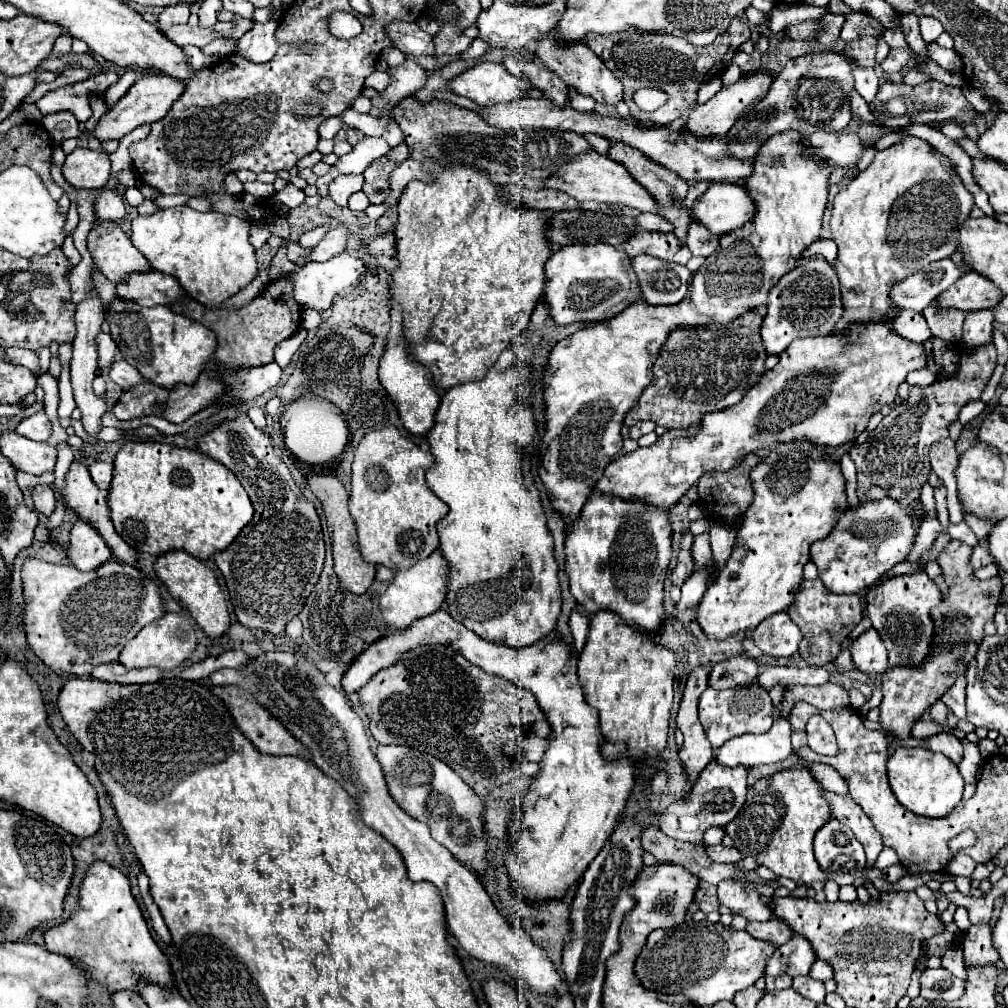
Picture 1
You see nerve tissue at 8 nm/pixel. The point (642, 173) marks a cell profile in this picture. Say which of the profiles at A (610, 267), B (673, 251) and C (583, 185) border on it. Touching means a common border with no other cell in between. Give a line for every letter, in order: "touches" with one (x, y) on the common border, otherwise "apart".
A: apart
B: touches (678, 237)
C: touches (635, 180)

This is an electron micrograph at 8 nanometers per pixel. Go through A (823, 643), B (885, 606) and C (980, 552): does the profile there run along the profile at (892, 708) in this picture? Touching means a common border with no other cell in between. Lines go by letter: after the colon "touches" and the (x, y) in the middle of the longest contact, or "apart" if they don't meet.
A: apart
B: touches (931, 642)
C: touches (970, 560)

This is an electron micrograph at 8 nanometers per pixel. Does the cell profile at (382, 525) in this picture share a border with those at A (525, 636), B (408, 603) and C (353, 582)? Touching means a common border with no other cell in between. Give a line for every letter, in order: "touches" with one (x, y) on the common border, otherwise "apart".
A: touches (438, 496)
B: touches (418, 561)
C: touches (356, 534)

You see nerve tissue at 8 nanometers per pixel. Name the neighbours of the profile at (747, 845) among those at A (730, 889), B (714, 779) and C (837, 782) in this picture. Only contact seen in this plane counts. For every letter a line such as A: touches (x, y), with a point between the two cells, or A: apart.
A: apart
B: touches (741, 806)
C: touches (815, 777)

